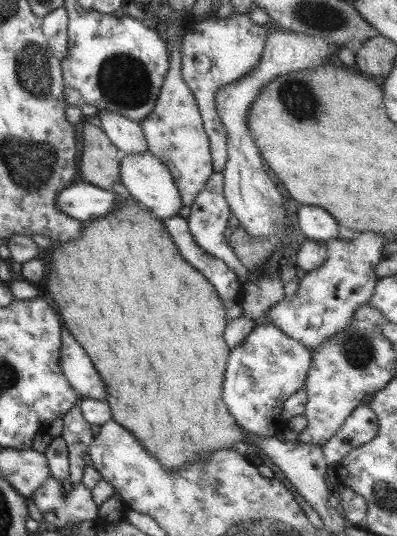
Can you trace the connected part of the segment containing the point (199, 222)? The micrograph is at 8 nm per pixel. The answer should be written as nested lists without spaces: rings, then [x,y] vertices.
[[[213,172],[210,178],[205,182],[204,188],[198,192],[190,206],[190,214],[186,218],[187,227],[194,242],[204,250],[204,252],[207,252],[214,258],[220,259],[230,270],[234,271],[239,281],[244,282],[248,276],[249,270],[242,266],[242,263],[236,258],[234,251],[230,248],[229,239],[224,237],[226,223],[228,222],[230,213],[228,204],[226,204],[223,195],[222,173]]]

